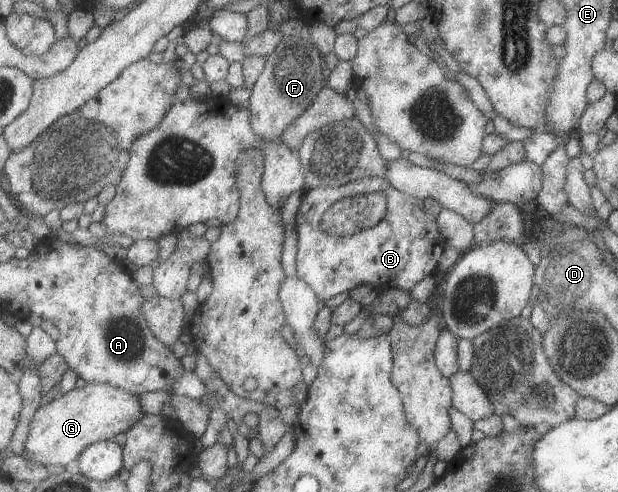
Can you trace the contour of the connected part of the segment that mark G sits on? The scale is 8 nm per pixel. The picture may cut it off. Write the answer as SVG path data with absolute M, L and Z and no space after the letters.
M87 384L65 394L56 394L53 401L38 408L30 426L29 439L25 443L27 452L22 457L31 464L41 465L50 470L55 468L62 470L72 461L76 461L89 445L102 440L112 440L118 433L126 434L145 415L140 396L110 384Z

